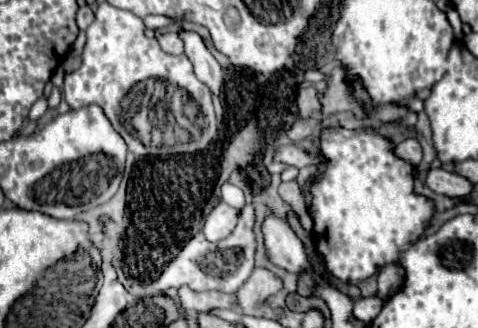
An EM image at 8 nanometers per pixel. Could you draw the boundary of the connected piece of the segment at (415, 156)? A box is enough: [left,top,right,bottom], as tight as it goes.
[392,139,422,167]

